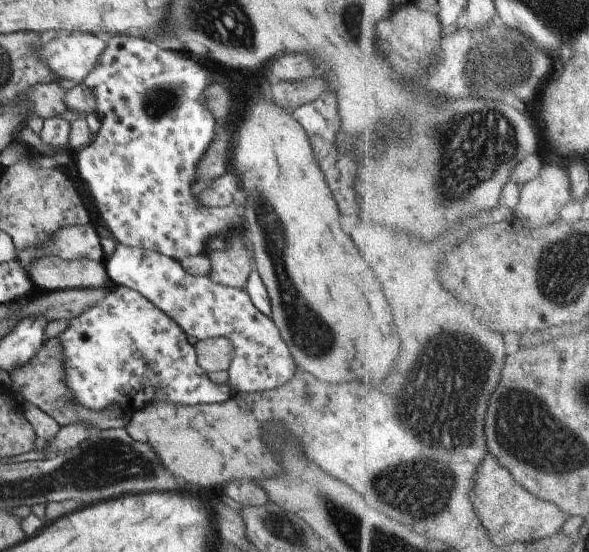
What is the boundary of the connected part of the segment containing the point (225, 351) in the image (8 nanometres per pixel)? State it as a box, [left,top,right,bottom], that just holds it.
[193,337,234,373]

